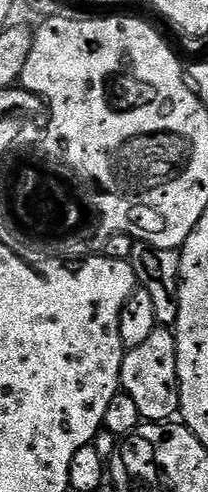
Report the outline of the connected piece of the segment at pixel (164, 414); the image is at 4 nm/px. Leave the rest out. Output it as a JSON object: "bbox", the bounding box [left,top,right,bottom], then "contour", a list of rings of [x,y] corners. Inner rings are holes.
{"bbox":[119,327,179,423],"contour":[[[160,327],[138,347],[126,350],[121,363],[119,383],[122,392],[133,399],[140,418],[147,423],[167,423],[179,413],[179,380],[177,379],[177,343],[170,328]]]}

